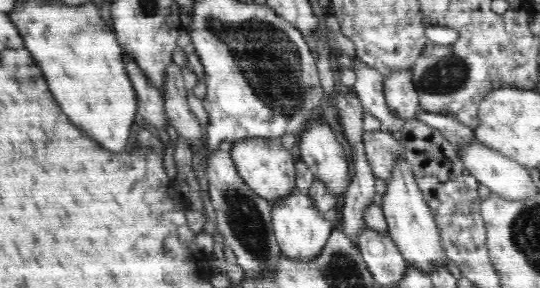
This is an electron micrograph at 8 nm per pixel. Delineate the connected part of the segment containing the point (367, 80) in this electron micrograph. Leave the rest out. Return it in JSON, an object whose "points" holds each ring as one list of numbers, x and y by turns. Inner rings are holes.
{"points":[[356,57,344,60,356,74,356,82,353,85,355,96,362,103,365,112,377,117,384,130,398,132,404,127,404,120,392,114,392,110,386,105,383,93,383,85,386,79,384,74,372,69]]}

